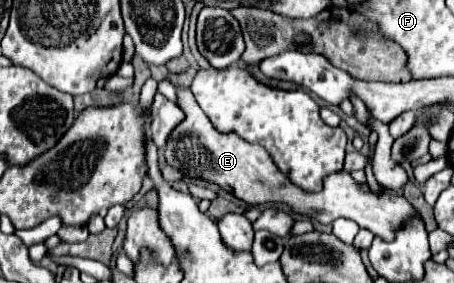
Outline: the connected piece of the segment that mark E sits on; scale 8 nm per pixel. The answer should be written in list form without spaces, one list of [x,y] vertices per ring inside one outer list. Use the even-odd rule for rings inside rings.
[[[178,86],[176,96],[178,96],[178,108],[182,108],[184,112],[184,120],[170,132],[166,148],[164,148],[164,158],[166,158],[166,164],[174,166],[182,176],[214,182],[216,186],[234,194],[236,198],[244,200],[250,206],[284,204],[294,214],[308,216],[310,220],[318,220],[320,224],[330,224],[332,220],[344,216],[344,218],[354,220],[360,228],[368,228],[372,234],[386,238],[386,240],[394,238],[394,234],[410,218],[414,218],[414,214],[418,214],[416,208],[404,196],[396,196],[394,192],[376,196],[370,192],[368,184],[354,182],[354,178],[346,170],[338,174],[330,174],[324,180],[322,192],[318,194],[306,192],[294,186],[276,168],[276,164],[272,162],[272,158],[268,156],[268,152],[262,146],[250,144],[244,138],[238,138],[238,134],[234,132],[216,130],[210,118],[196,104],[188,86]]]

